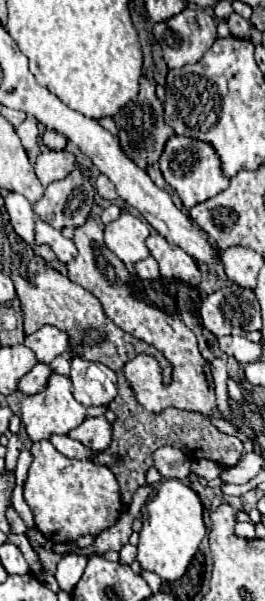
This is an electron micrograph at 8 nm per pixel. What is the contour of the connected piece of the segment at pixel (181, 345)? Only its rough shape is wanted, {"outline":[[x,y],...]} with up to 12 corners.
{"outline":[[92,216],[74,228],[68,278],[156,346],[124,366],[139,404],[218,416],[210,364],[182,320],[132,298],[130,274]]}

